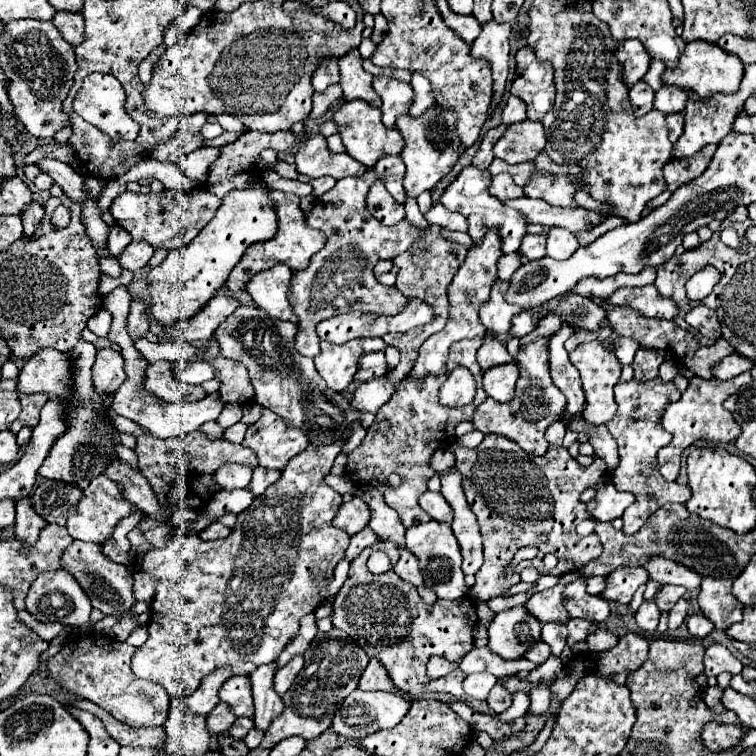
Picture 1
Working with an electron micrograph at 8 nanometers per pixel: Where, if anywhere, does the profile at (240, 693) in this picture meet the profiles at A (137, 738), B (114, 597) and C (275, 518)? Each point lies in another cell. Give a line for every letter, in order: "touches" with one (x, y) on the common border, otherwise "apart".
A: apart
B: apart
C: touches (240, 675)

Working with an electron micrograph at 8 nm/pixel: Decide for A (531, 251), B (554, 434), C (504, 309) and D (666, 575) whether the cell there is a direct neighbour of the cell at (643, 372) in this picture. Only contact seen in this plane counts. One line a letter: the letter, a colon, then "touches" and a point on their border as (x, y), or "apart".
A: apart
B: apart
C: apart
D: apart

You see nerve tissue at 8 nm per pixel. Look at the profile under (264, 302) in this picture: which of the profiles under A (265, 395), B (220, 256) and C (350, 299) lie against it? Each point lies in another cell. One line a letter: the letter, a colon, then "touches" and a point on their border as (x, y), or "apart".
A: touches (275, 317)
B: apart
C: touches (289, 300)

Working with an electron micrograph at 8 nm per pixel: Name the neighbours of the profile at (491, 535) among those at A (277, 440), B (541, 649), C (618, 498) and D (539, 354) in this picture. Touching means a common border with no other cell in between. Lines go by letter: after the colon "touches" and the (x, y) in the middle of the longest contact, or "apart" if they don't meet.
A: apart
B: apart
C: touches (588, 511)
D: touches (518, 444)

